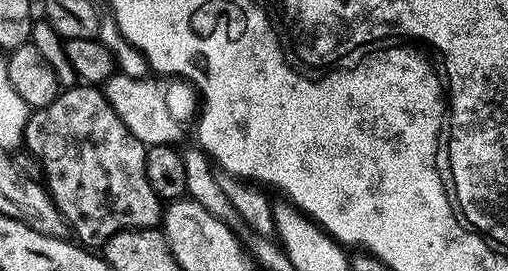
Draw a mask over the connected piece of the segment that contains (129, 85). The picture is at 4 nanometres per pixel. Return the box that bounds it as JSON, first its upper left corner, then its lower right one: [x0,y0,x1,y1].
[103,71,197,147]

